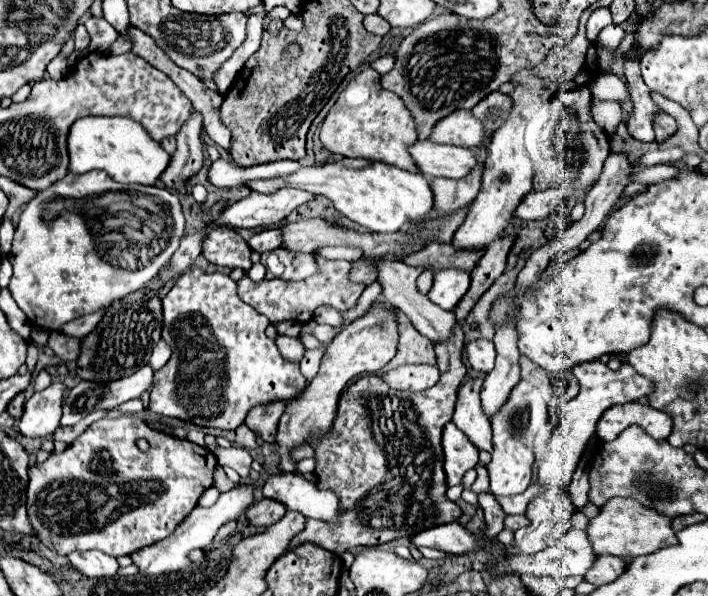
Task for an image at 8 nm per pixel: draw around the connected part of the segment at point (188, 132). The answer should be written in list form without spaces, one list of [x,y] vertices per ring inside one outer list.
[[[192,112],[192,116],[184,122],[180,132],[176,134],[178,138],[178,148],[172,154],[172,160],[162,174],[162,184],[170,190],[176,190],[178,194],[186,196],[186,182],[196,176],[204,164],[204,148],[200,142],[200,132],[202,132],[202,116],[200,112]]]

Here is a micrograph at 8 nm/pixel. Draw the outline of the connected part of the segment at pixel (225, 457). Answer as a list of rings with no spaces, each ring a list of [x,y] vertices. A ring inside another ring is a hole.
[[[232,446],[228,450],[220,448],[216,452],[216,458],[218,458],[218,464],[220,466],[230,466],[234,468],[242,478],[248,478],[248,472],[250,472],[250,464],[252,464],[252,456],[248,450],[240,448],[240,446]]]

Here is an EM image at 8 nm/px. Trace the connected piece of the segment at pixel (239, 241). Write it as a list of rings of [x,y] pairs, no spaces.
[[[228,228],[212,230],[204,242],[202,254],[210,264],[216,264],[228,270],[240,268],[248,272],[252,266],[246,240],[238,232],[228,232]]]

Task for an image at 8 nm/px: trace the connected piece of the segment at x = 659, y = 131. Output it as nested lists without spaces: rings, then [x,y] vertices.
[[[658,112],[654,130],[656,130],[656,142],[660,144],[660,142],[664,142],[666,138],[670,138],[670,136],[676,134],[678,124],[676,124],[676,120],[674,120],[670,114],[666,114],[666,112]]]

